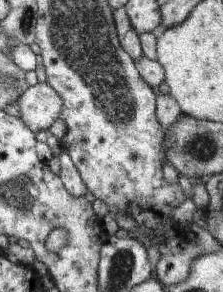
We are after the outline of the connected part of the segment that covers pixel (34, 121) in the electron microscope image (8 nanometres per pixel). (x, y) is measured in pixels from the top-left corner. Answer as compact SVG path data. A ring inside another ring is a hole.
M50 84L29 87L19 98L20 119L34 132L49 129L62 111L60 96Z

